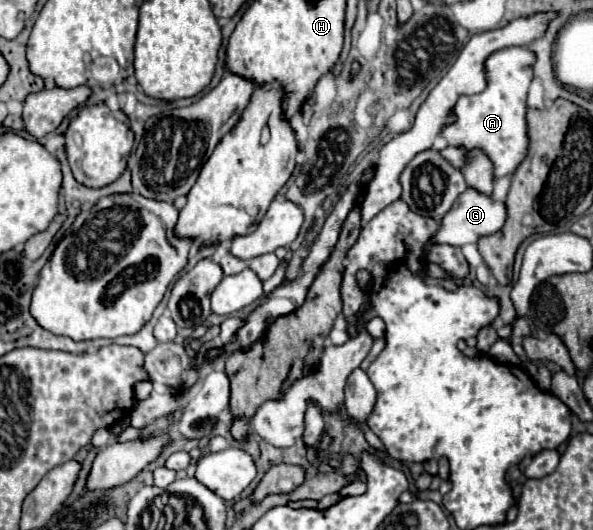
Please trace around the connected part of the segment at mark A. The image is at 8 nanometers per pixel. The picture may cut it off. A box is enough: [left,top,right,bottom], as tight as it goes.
[443,47,537,177]

